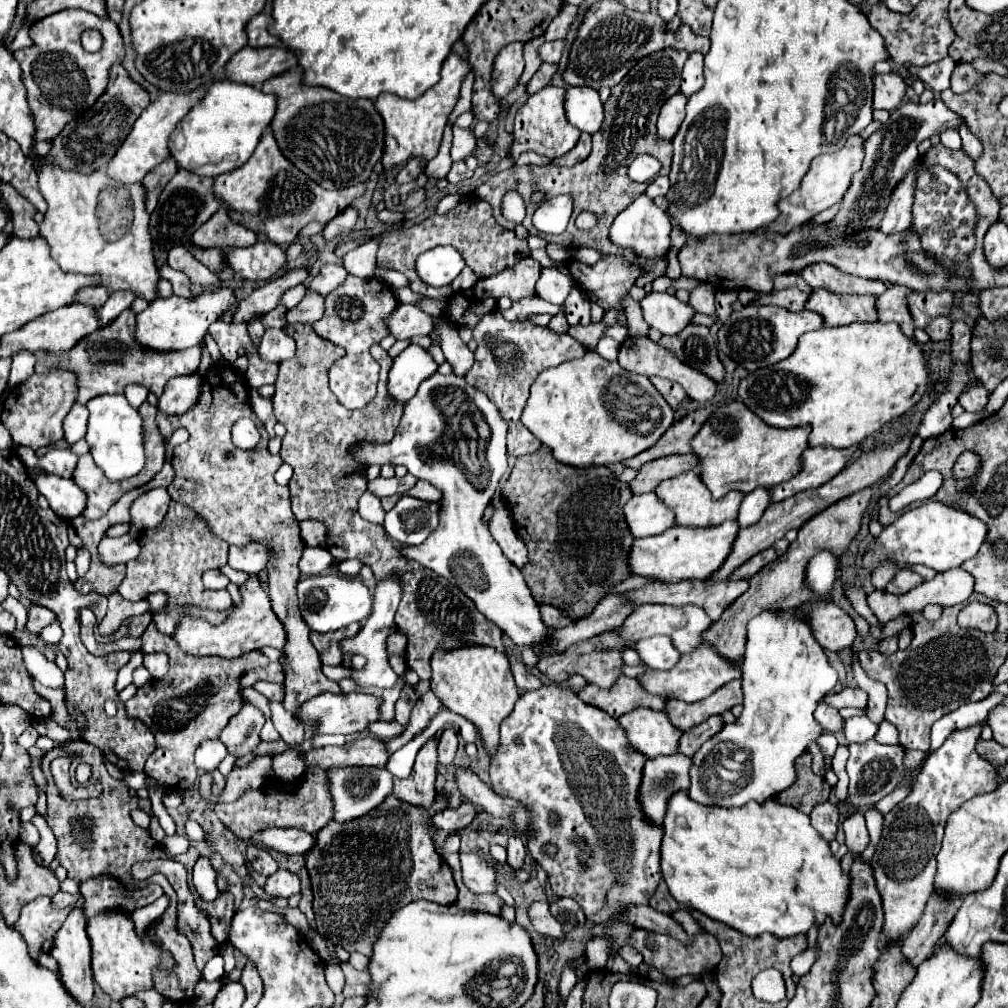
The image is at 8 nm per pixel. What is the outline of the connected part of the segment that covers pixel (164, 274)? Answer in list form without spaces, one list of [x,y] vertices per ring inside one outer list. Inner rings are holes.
[[[164,265],[160,269],[160,277],[162,279],[168,279],[174,285],[174,291],[176,291],[178,297],[186,297],[186,299],[192,299],[194,297],[192,291],[190,291],[190,279],[186,279],[186,275],[182,275],[182,273],[170,269],[168,265]]]

